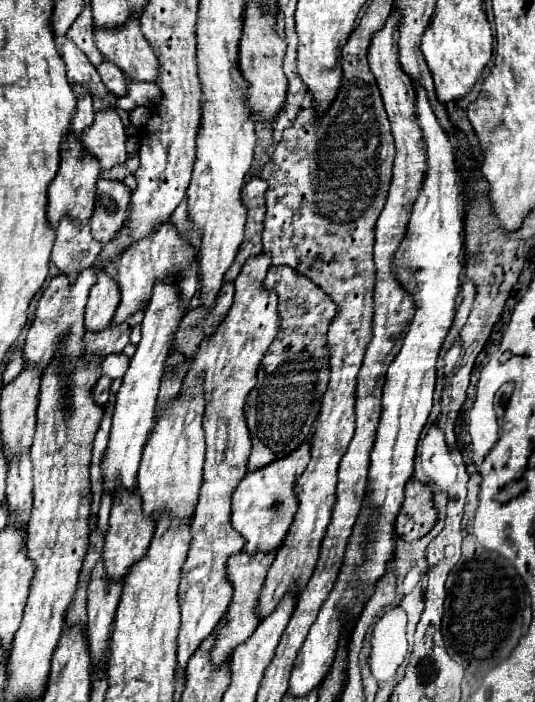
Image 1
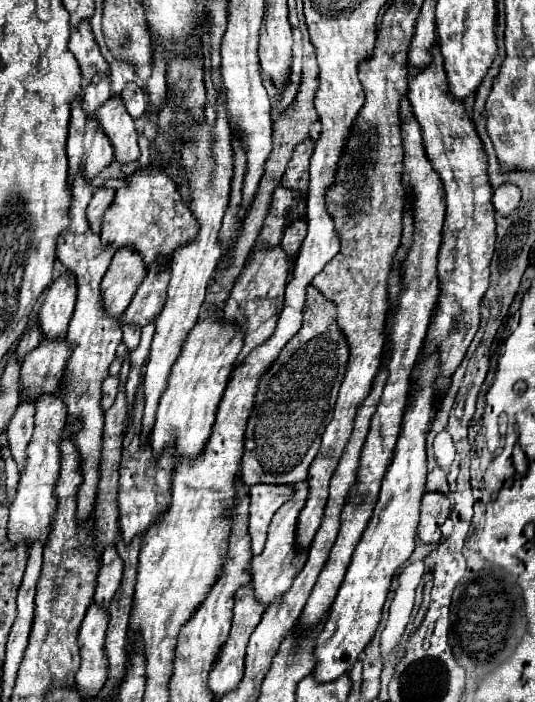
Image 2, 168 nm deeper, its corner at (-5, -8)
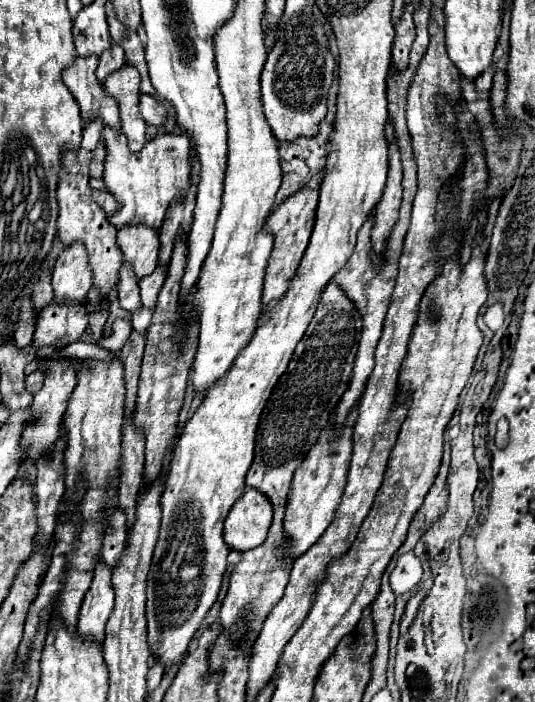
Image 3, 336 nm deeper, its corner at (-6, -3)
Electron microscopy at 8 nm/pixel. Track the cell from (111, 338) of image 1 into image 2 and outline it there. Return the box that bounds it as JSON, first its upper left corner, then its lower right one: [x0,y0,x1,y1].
[118,265,168,327]

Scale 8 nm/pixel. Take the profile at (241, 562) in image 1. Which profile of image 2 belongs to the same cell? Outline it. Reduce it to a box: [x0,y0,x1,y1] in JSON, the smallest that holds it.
[250,481,306,609]

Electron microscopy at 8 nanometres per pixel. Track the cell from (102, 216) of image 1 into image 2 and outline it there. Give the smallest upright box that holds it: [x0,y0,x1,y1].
[86,187,116,233]

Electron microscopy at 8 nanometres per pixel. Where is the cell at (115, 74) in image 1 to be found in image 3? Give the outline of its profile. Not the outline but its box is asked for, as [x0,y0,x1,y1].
[141,94,167,128]

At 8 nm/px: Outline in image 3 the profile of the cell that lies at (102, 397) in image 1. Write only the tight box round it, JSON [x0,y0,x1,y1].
[25,368,43,394]

